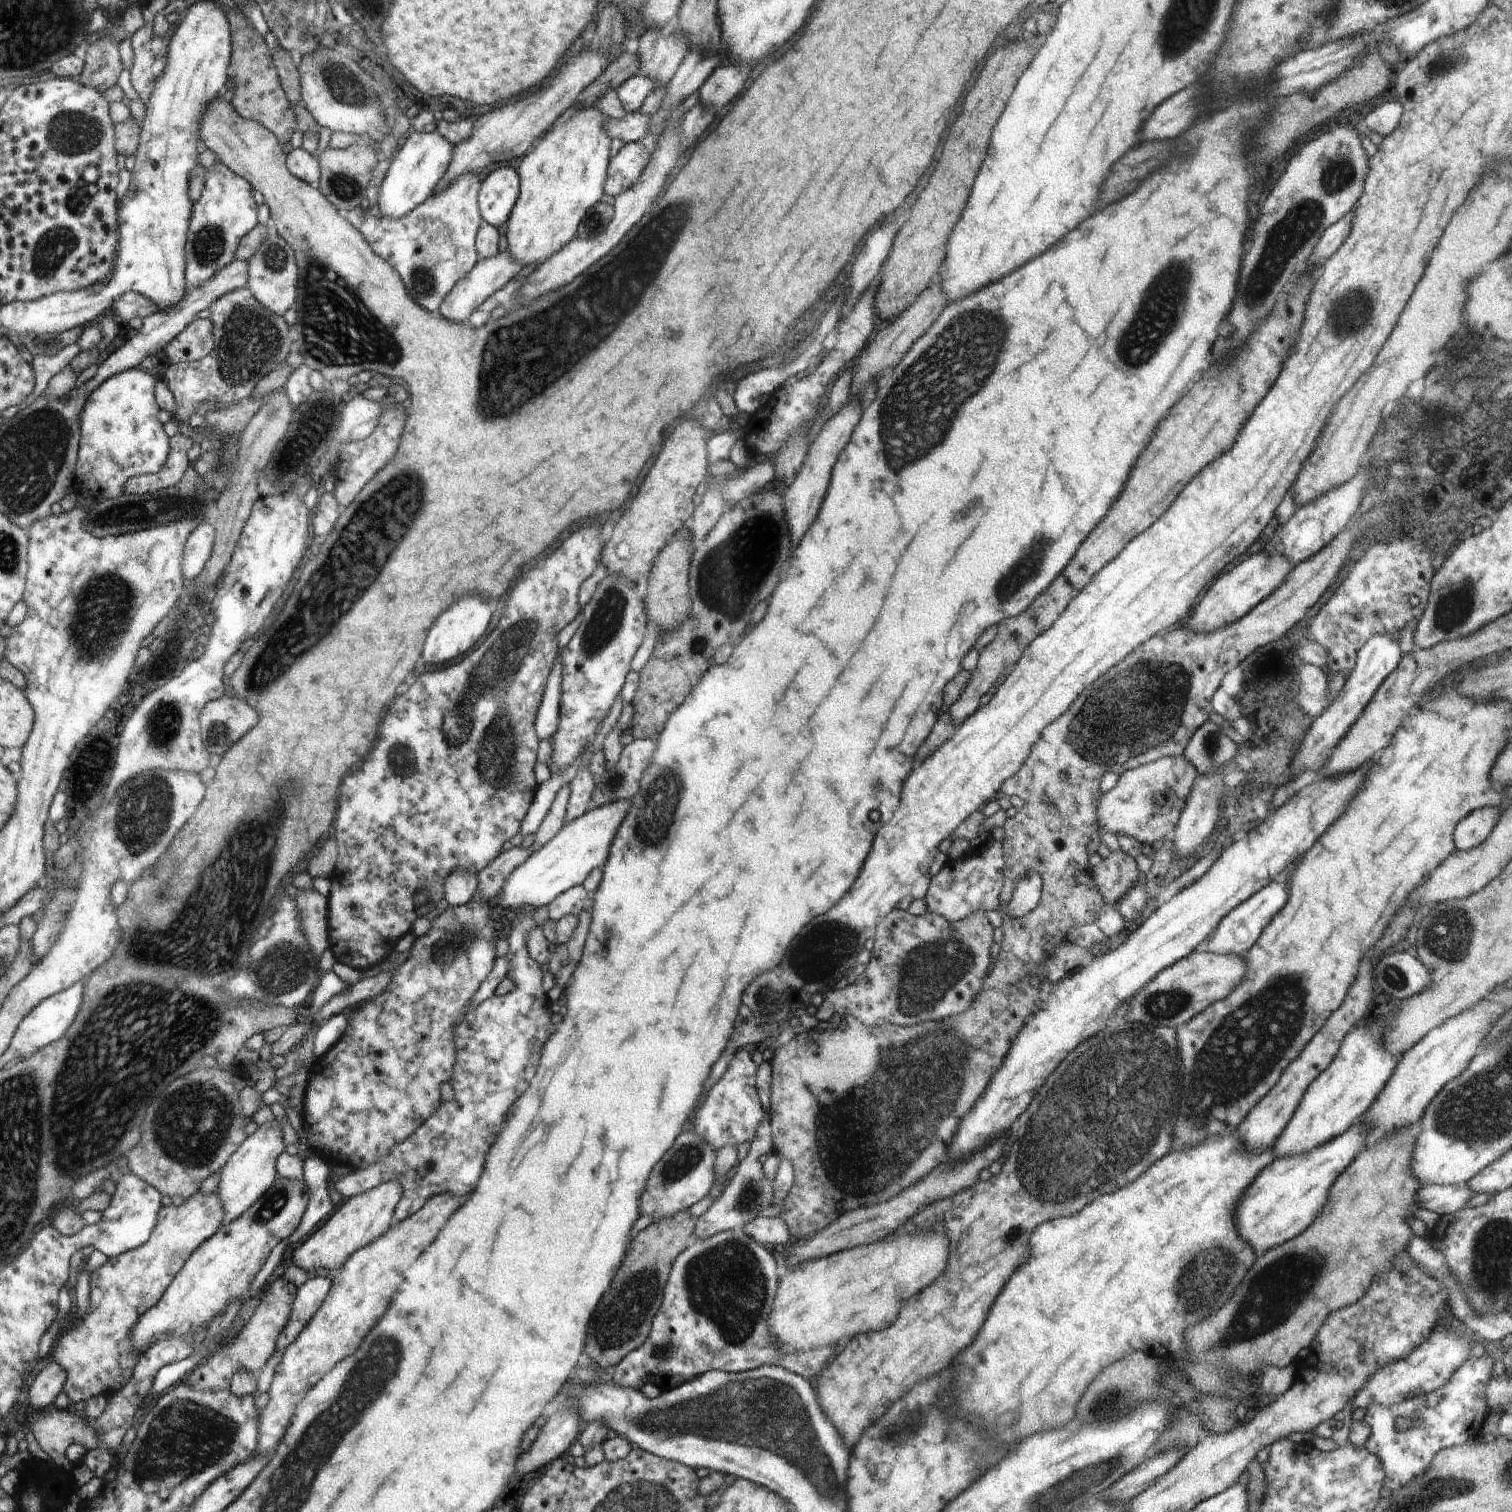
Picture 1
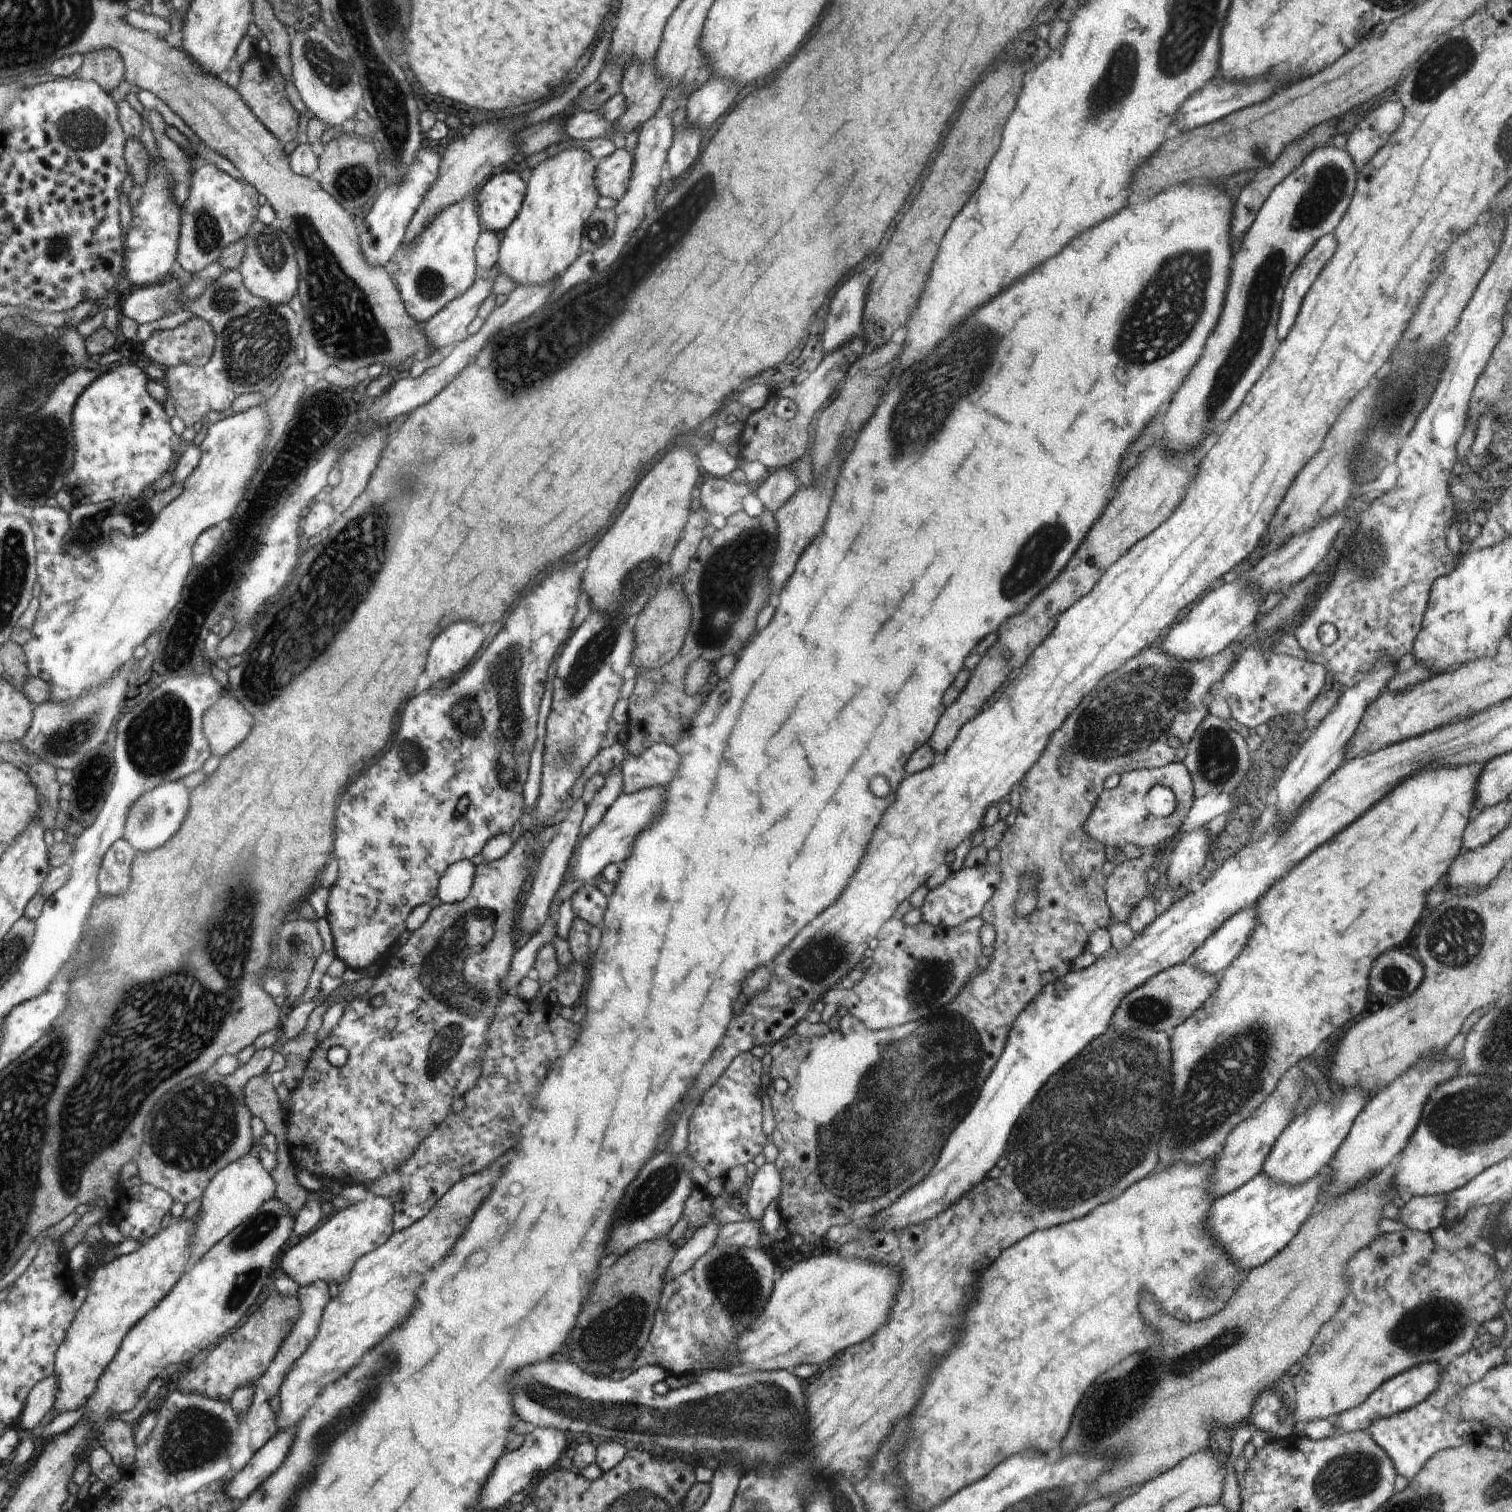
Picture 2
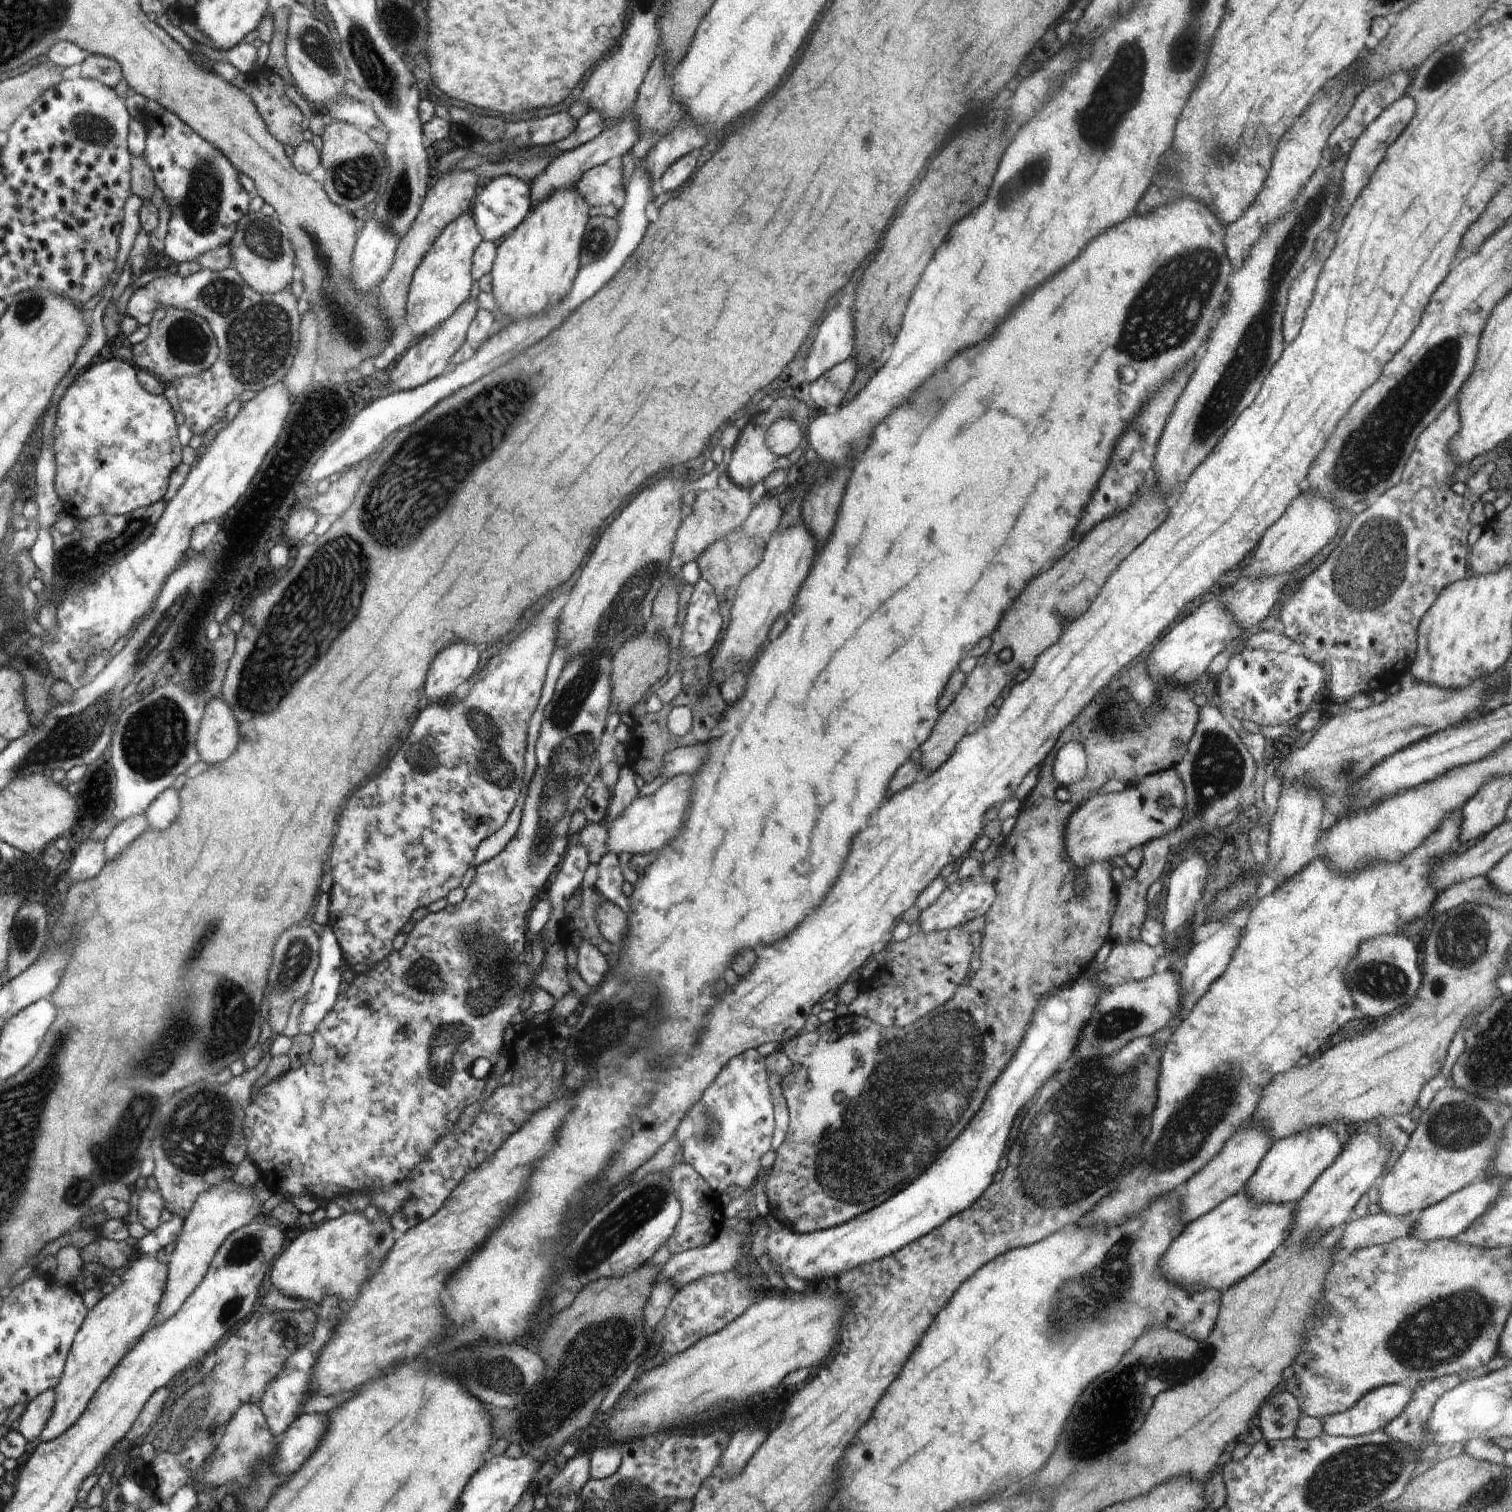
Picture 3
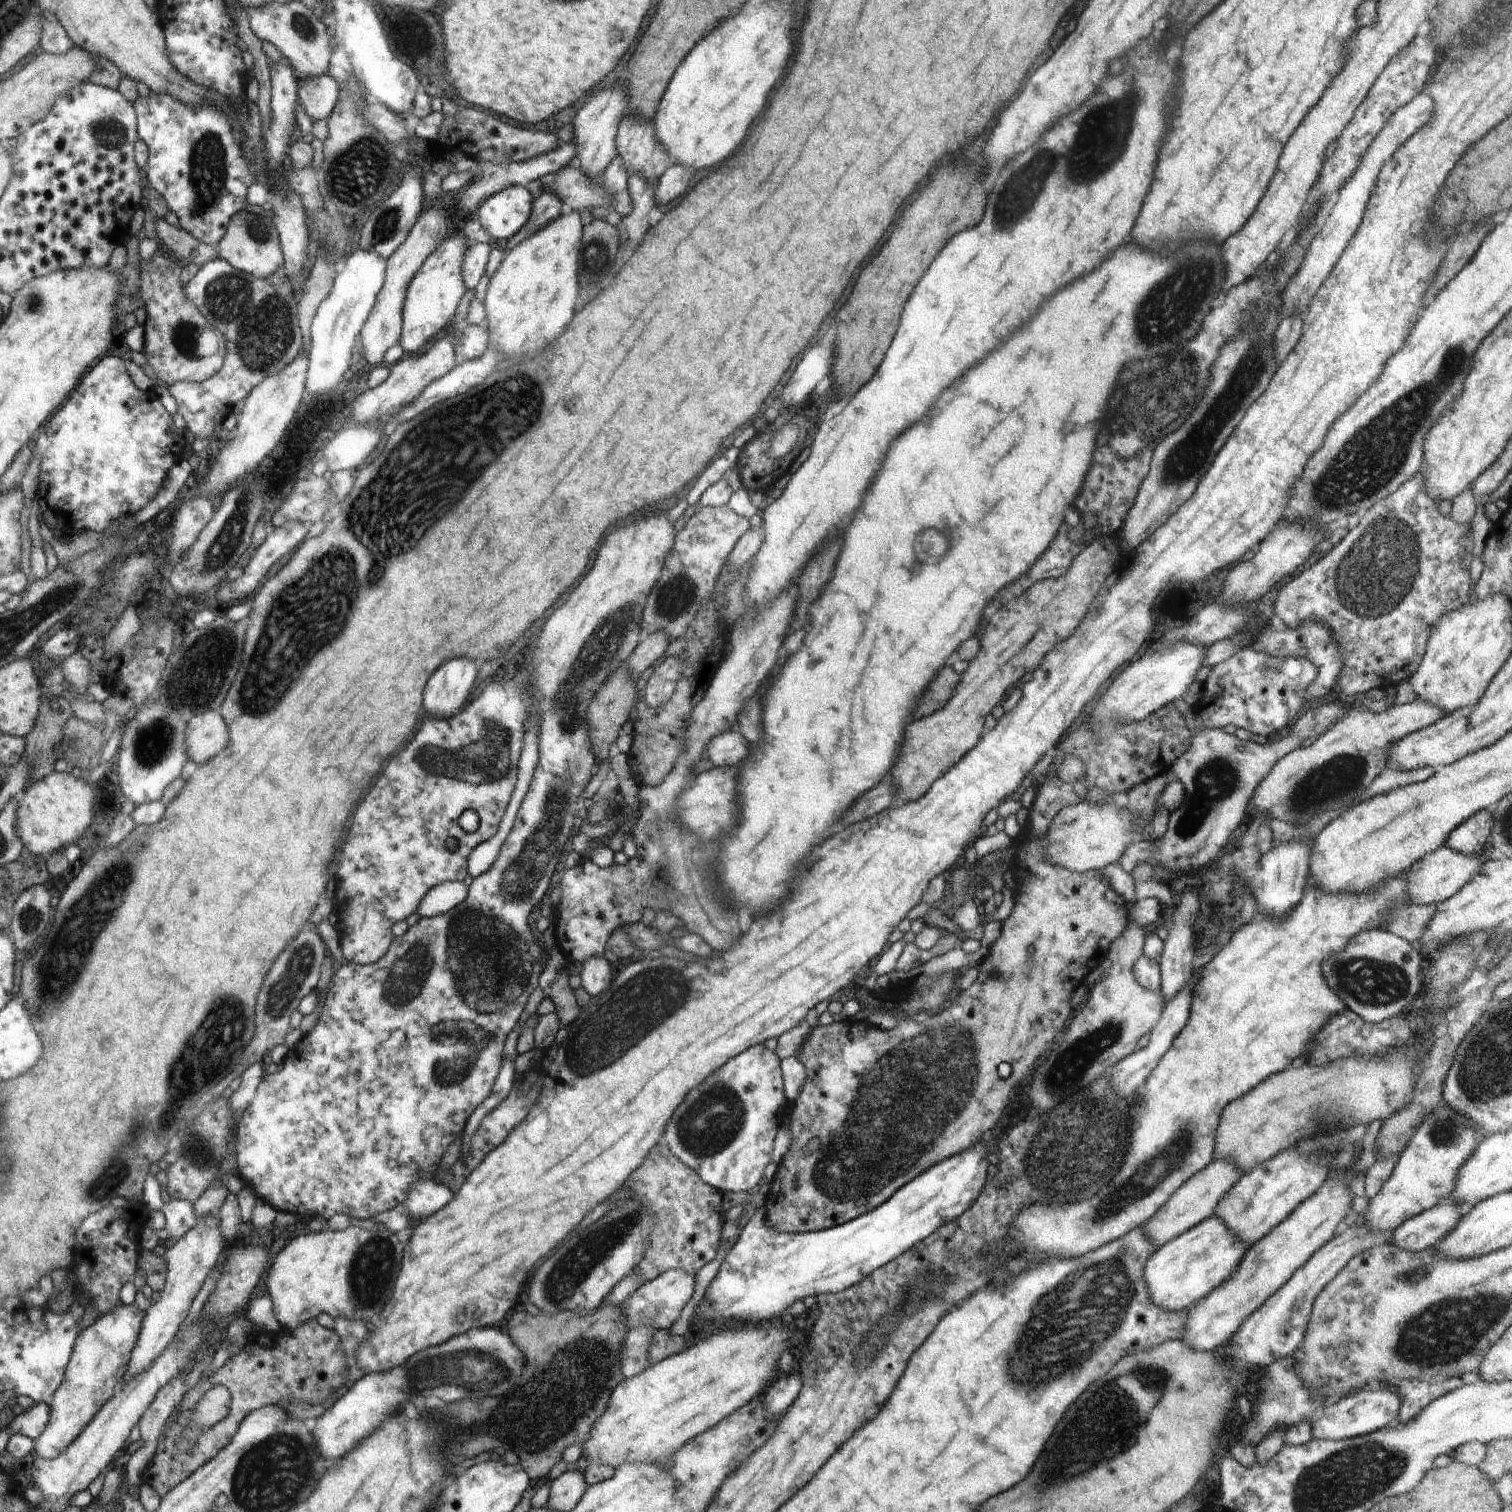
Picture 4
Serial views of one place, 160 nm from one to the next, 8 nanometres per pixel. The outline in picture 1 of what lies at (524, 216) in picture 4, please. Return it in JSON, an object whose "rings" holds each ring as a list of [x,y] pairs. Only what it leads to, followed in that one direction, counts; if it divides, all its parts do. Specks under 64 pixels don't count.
{"rings":[[[501,167],[482,177],[482,218],[498,227],[509,220],[520,192],[520,176],[512,168]]]}

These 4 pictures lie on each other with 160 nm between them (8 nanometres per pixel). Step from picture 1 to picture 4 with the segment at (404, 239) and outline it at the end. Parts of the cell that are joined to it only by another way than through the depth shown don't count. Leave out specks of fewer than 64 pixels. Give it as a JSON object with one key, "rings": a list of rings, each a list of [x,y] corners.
{"rings":[[[460,236],[444,239],[410,281],[409,290],[405,296],[404,324],[400,342],[398,342],[405,355],[418,355],[418,352],[422,352],[428,340],[432,340],[434,334],[438,334],[456,314],[458,302],[467,291],[464,281],[464,260],[467,248],[464,239]]]}

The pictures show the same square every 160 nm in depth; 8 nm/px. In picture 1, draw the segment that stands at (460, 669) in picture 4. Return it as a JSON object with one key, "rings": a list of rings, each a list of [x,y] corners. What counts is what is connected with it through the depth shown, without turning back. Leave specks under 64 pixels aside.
{"rings":[[[466,596],[458,600],[442,618],[438,618],[438,626],[434,626],[434,634],[430,634],[430,642],[426,642],[426,654],[422,654],[422,660],[426,664],[448,664],[456,660],[458,656],[464,656],[470,652],[472,646],[484,636],[490,624],[490,608],[486,602],[482,602],[476,596]]]}

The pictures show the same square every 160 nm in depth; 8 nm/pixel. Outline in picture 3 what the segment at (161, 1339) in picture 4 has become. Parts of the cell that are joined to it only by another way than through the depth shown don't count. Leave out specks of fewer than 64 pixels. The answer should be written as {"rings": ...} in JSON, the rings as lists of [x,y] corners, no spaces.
{"rings":[[[230,1181],[208,1189],[198,1196],[192,1212],[185,1218],[176,1247],[169,1256],[168,1284],[159,1302],[154,1326],[164,1324],[181,1309],[181,1306],[200,1286],[205,1274],[209,1272],[213,1258],[224,1244],[225,1238],[230,1233],[236,1232],[236,1228],[248,1225],[258,1213],[262,1212],[261,1208],[262,1205],[258,1205],[254,1200],[251,1189],[243,1191]]]}

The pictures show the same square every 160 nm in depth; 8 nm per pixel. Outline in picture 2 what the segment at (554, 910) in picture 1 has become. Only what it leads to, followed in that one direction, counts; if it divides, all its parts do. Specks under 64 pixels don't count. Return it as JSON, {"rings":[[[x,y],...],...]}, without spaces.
{"rings":[[[590,882],[579,888],[573,895],[572,908],[576,917],[584,919],[592,926],[600,926],[609,901],[606,896]]]}

